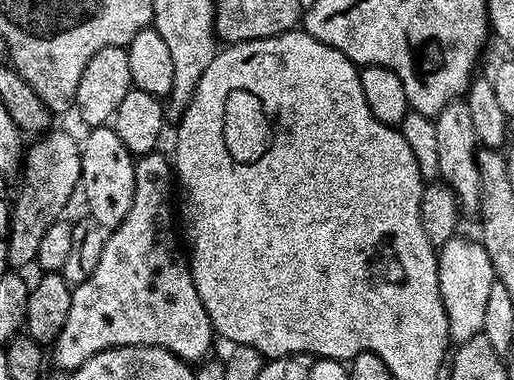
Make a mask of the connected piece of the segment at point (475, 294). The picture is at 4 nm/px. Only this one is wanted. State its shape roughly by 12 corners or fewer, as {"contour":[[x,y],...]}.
{"contour":[[454,235],[437,249],[450,339],[481,333],[496,282],[488,250]]}

